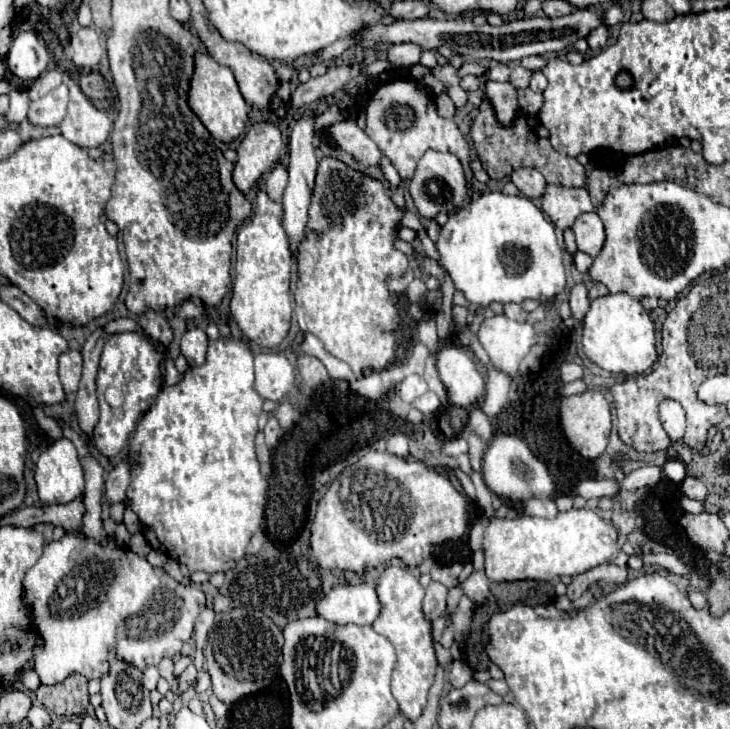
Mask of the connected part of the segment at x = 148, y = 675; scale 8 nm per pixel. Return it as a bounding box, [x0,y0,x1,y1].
[143,666,159,690]

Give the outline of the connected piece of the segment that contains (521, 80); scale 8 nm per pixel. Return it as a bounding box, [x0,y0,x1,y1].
[509,66,531,88]

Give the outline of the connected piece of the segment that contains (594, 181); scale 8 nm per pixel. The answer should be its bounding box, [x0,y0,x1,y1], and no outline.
[587,170,611,208]

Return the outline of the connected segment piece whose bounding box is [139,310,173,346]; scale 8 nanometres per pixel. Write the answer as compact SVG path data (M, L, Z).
M149 310L147 314L143 314L143 316L139 318L139 322L141 322L145 334L149 334L149 338L159 340L159 342L165 344L165 346L171 344L171 340L173 340L173 332L171 332L167 320L163 318L163 314Z

